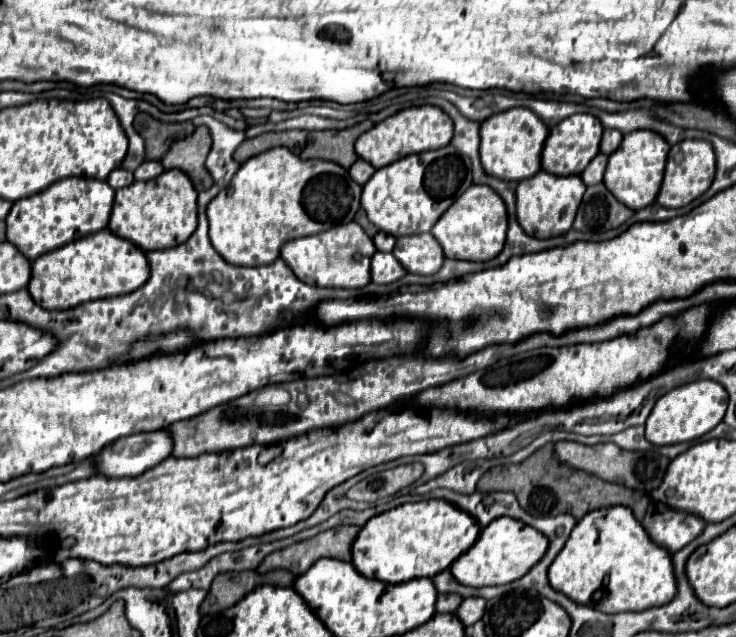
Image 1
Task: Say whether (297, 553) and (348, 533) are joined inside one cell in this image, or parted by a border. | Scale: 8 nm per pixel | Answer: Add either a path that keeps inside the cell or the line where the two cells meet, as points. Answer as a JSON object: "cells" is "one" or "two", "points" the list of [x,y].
{"cells":"one","points":[[343,535]]}

